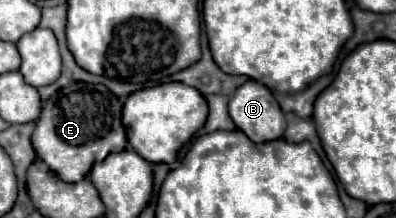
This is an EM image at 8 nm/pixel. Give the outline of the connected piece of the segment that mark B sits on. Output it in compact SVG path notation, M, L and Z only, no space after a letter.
M244 82L228 104L228 114L236 128L242 130L252 142L278 140L284 134L286 118L272 92L256 82Z

